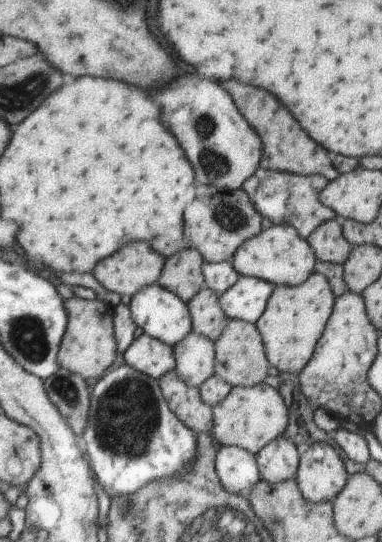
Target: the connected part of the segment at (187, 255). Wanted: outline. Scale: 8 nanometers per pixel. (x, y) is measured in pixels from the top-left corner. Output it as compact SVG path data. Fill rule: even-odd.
M183 248L168 255L158 279L160 287L175 293L185 303L190 301L201 290L205 280L200 273L202 258L193 248Z

